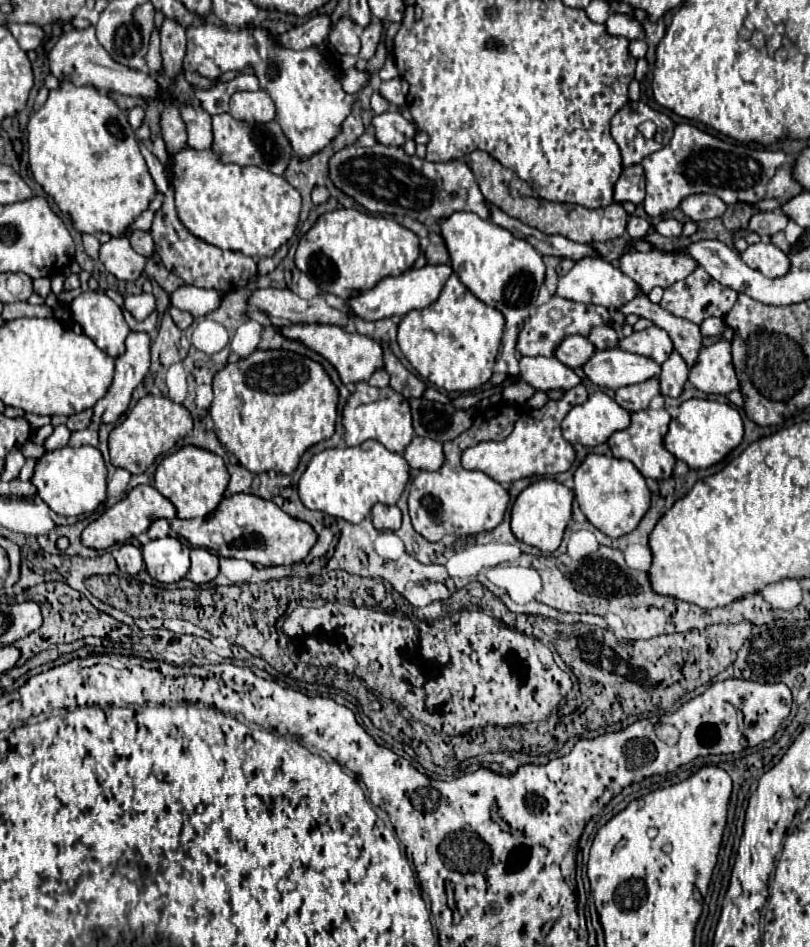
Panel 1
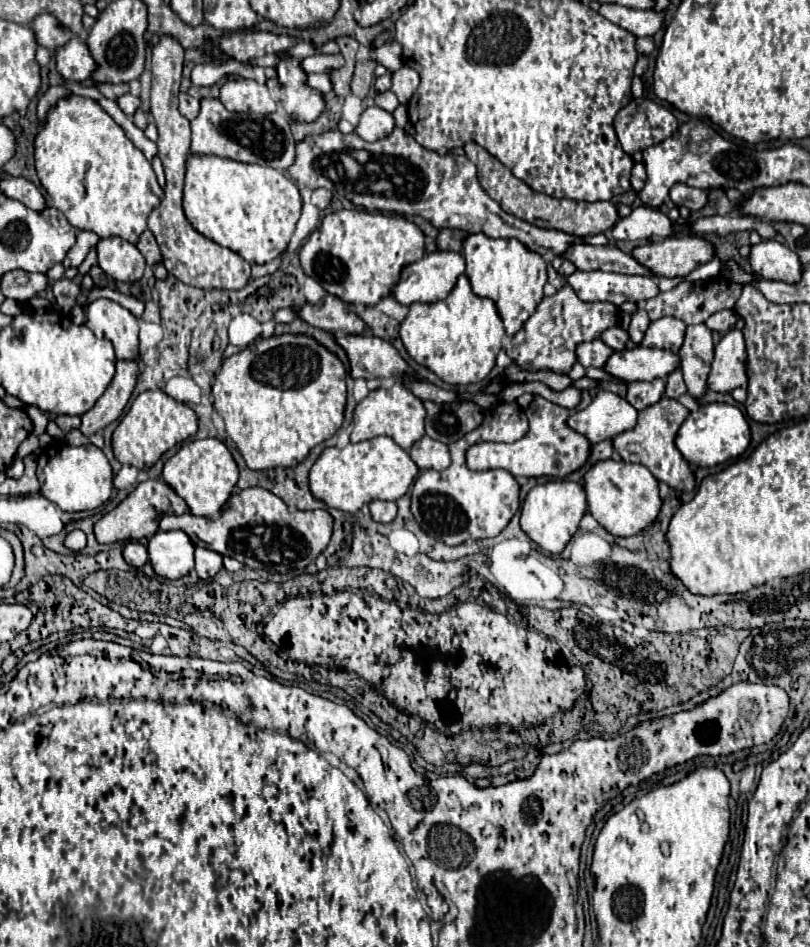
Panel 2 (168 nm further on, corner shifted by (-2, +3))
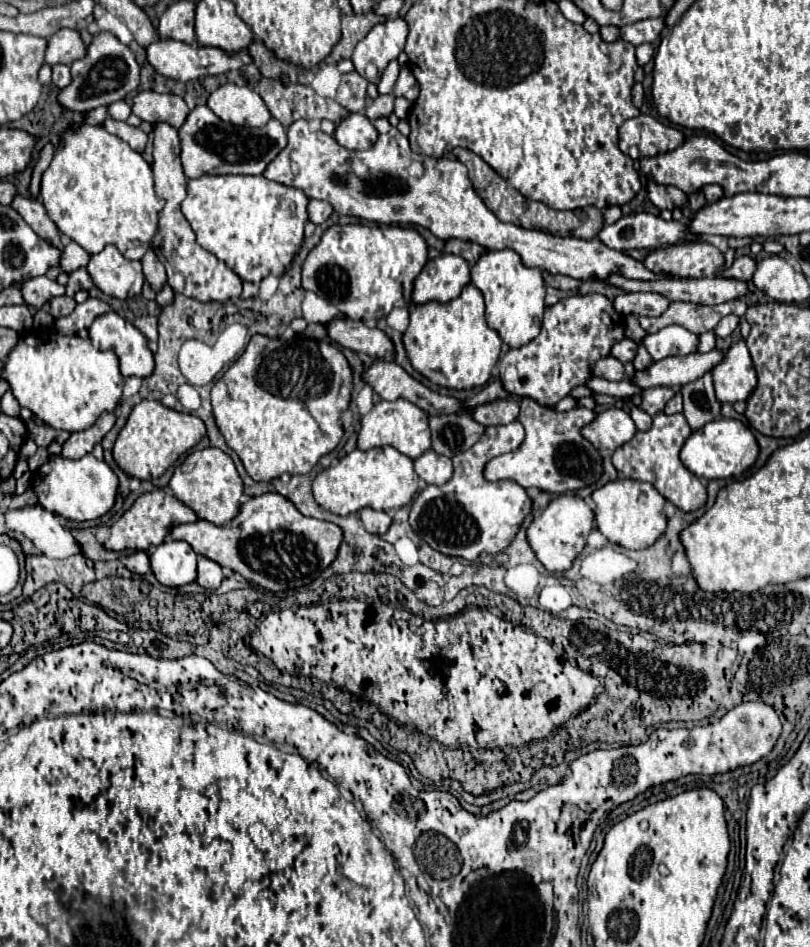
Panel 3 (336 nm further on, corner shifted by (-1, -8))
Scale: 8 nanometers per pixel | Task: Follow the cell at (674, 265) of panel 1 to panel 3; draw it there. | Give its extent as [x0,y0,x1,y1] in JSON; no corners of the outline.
[643,243,725,279]

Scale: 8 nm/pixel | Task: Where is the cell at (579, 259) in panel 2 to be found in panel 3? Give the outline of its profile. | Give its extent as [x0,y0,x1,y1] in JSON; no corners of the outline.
[607,275,749,305]

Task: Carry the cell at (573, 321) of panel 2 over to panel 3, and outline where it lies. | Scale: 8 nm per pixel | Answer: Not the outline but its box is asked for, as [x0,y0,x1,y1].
[499,295,623,407]

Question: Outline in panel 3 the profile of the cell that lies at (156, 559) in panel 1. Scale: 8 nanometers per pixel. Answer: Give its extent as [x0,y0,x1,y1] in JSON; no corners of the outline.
[151,539,197,587]

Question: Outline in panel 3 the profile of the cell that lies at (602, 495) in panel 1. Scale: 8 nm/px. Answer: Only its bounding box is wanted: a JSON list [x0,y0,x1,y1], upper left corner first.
[593,479,667,549]

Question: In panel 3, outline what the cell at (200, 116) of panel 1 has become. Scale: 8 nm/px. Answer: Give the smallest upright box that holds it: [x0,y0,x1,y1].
[131,91,189,129]

